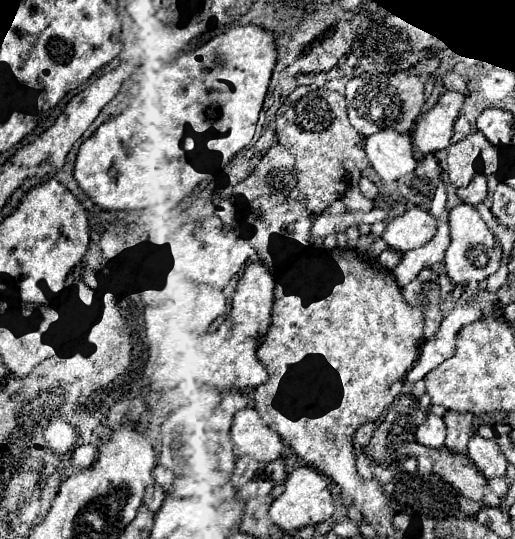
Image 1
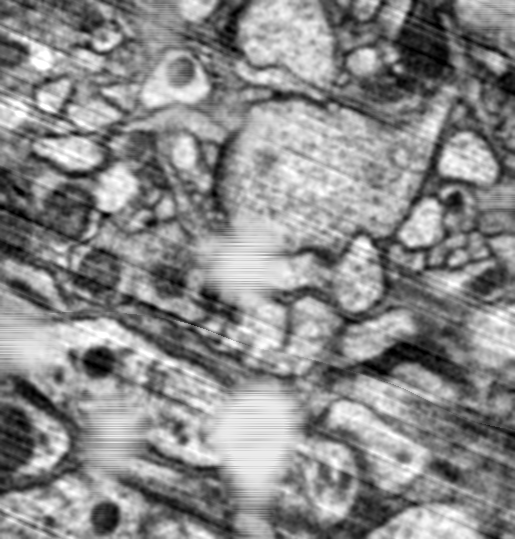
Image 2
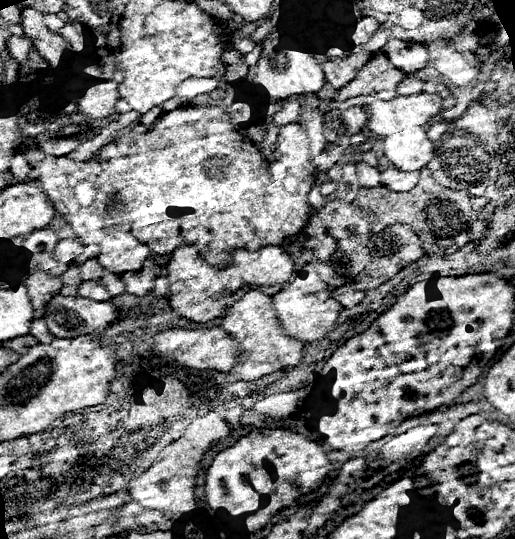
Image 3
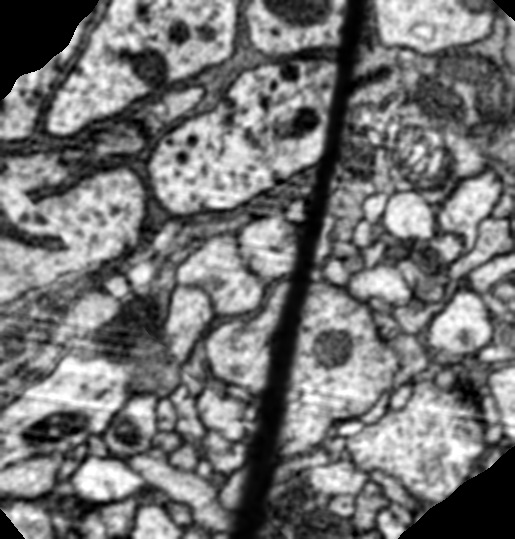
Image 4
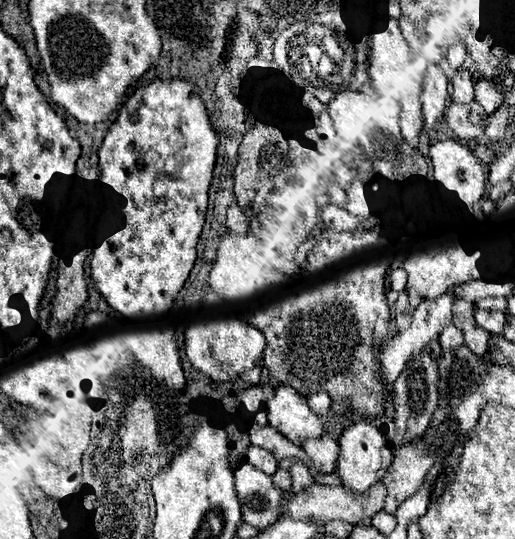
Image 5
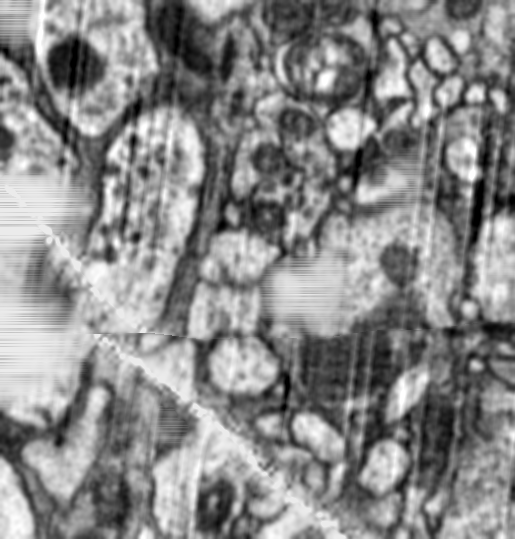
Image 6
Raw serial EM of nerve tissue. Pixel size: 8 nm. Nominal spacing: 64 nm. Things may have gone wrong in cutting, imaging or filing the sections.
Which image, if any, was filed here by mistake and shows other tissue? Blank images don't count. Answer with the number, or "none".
none

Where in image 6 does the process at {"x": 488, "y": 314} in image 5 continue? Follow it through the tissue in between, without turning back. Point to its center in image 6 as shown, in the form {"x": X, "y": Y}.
{"x": 504, "y": 349}

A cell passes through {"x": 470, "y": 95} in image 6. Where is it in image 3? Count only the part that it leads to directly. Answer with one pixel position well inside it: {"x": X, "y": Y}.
{"x": 361, "y": 33}

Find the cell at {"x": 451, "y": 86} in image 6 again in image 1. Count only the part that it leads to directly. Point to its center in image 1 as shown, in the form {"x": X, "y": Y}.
{"x": 474, "y": 193}

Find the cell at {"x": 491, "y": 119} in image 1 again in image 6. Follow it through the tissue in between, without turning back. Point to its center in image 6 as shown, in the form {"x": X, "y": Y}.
{"x": 438, "y": 59}

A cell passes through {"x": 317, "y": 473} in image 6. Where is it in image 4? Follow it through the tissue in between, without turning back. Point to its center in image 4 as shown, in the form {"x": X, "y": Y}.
{"x": 184, "y": 459}

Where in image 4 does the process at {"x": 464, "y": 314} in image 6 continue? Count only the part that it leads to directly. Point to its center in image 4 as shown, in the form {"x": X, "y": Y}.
{"x": 351, "y": 426}

